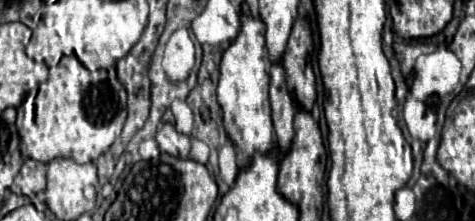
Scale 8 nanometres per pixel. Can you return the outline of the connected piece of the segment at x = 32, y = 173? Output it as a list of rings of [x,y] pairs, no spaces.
[[[27,158],[17,176],[17,184],[25,196],[39,198],[39,194],[45,190],[45,164]]]

